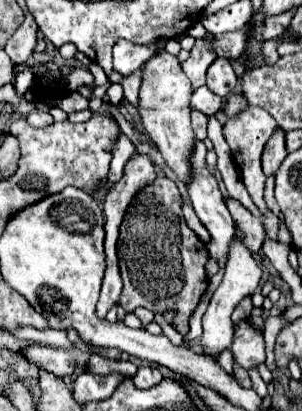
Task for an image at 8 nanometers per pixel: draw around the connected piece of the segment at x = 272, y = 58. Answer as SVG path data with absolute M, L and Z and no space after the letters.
M272 39L272 41L266 41L262 45L262 55L264 55L264 61L266 65L274 65L278 61L278 53L276 53L276 45L278 45L278 39Z

